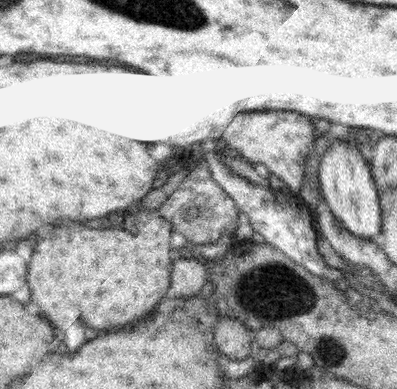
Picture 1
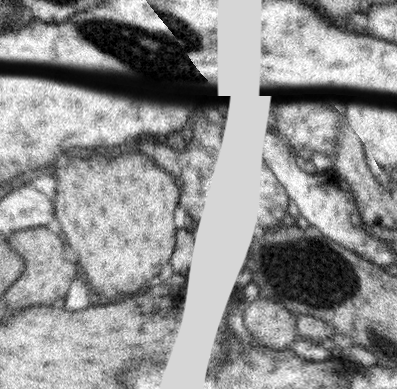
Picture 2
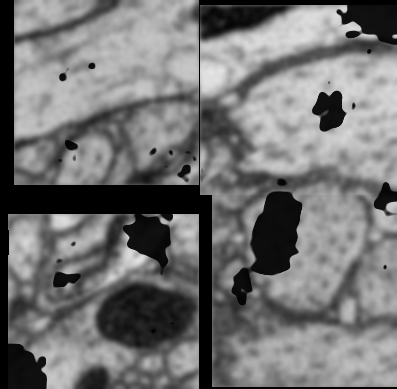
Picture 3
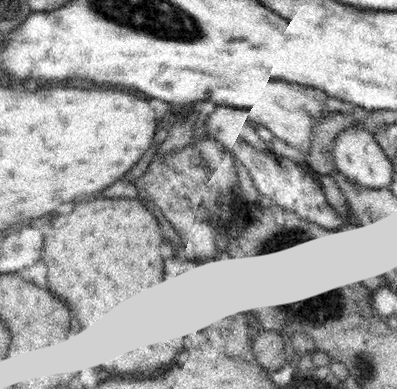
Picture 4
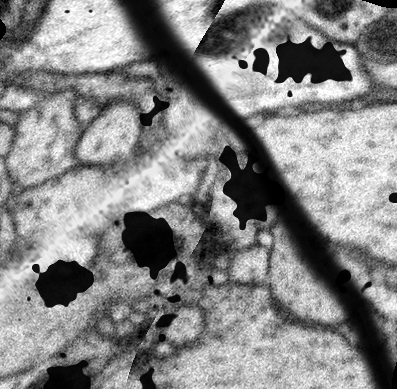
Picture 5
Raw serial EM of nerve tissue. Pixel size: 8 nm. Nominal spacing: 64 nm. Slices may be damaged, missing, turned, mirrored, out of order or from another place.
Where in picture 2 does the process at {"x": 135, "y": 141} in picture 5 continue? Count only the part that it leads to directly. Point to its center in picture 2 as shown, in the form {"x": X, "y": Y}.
{"x": 375, "y": 119}

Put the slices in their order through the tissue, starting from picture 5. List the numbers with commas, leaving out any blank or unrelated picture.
5, 4, 1, 3, 2

